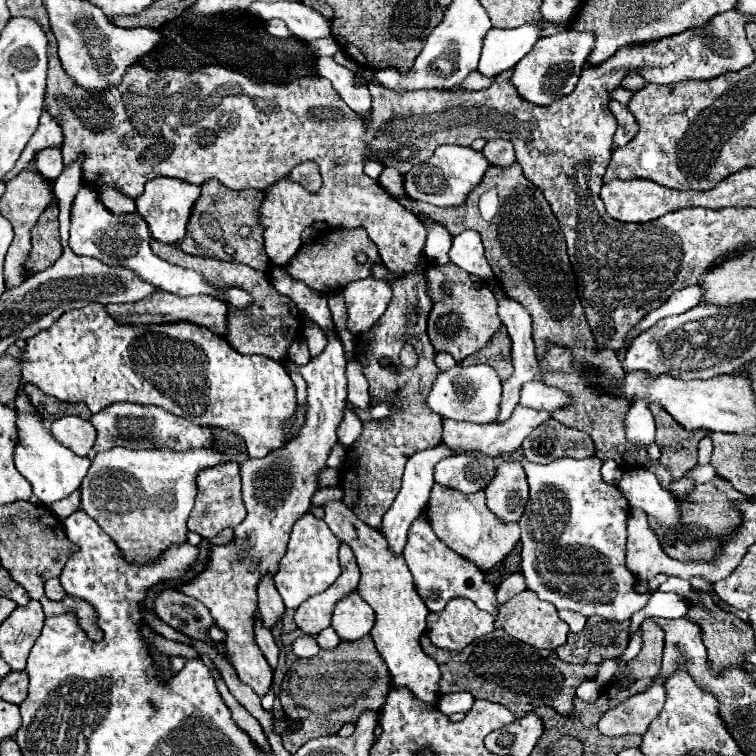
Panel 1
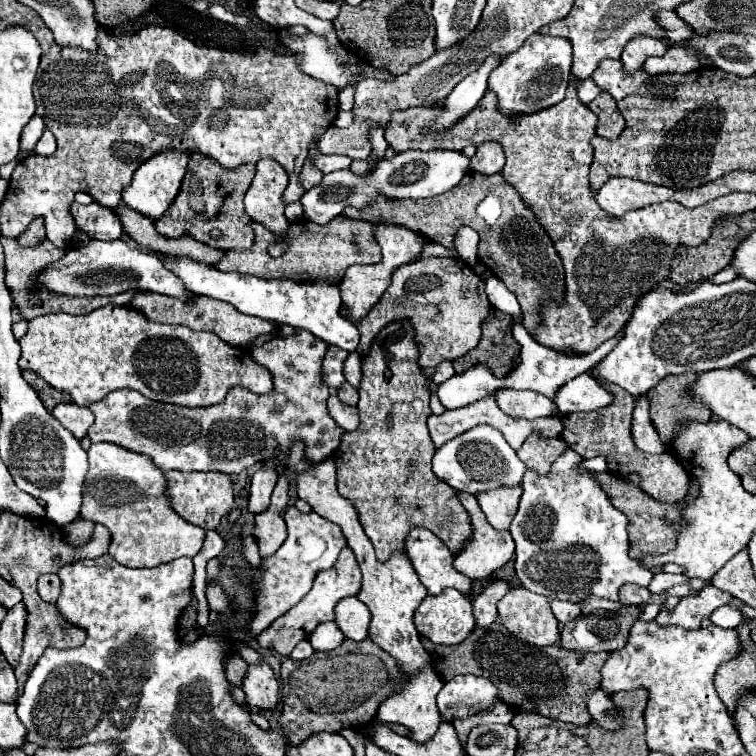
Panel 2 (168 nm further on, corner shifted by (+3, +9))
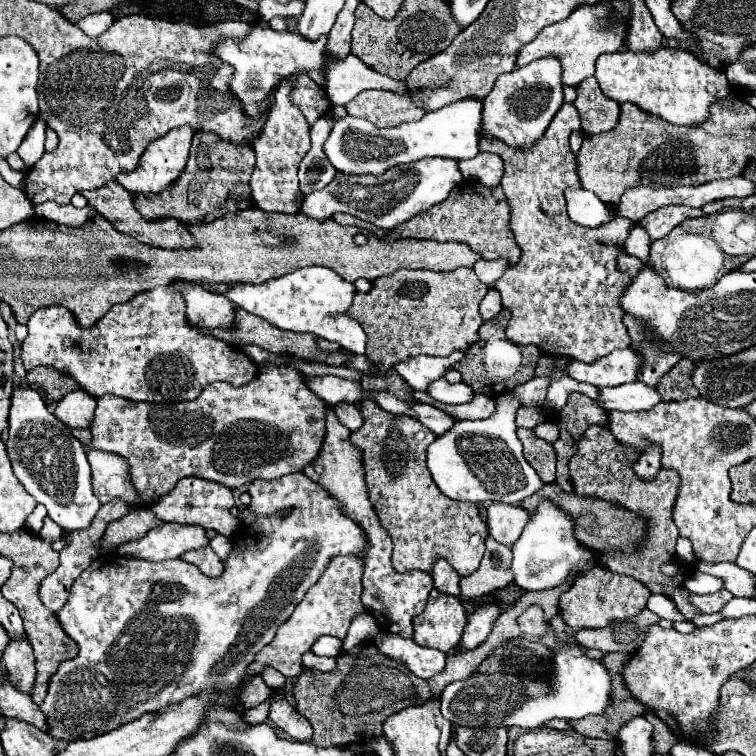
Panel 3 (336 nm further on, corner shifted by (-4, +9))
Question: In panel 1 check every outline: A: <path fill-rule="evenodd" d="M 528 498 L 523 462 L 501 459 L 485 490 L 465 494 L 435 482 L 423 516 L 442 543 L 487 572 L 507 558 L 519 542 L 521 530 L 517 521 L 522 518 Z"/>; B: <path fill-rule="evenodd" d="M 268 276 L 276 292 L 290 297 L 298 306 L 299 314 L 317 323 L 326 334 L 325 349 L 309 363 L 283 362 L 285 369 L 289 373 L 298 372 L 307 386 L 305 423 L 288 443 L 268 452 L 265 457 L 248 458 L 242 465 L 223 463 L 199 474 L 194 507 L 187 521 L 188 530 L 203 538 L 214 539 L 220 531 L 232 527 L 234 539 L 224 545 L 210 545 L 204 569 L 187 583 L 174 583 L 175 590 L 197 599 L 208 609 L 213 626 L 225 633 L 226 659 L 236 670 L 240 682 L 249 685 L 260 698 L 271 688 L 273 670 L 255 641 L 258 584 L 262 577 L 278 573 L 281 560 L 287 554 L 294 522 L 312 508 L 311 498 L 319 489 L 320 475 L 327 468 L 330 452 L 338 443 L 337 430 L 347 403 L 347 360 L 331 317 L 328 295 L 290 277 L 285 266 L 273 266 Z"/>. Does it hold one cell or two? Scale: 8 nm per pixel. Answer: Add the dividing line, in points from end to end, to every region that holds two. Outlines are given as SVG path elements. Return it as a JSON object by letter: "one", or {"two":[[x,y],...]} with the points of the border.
{"A":{"two":[[485,490],[487,506],[502,520],[516,522]]},"B":{"two":[[239,465],[241,498],[246,513],[245,517],[233,528]]}}

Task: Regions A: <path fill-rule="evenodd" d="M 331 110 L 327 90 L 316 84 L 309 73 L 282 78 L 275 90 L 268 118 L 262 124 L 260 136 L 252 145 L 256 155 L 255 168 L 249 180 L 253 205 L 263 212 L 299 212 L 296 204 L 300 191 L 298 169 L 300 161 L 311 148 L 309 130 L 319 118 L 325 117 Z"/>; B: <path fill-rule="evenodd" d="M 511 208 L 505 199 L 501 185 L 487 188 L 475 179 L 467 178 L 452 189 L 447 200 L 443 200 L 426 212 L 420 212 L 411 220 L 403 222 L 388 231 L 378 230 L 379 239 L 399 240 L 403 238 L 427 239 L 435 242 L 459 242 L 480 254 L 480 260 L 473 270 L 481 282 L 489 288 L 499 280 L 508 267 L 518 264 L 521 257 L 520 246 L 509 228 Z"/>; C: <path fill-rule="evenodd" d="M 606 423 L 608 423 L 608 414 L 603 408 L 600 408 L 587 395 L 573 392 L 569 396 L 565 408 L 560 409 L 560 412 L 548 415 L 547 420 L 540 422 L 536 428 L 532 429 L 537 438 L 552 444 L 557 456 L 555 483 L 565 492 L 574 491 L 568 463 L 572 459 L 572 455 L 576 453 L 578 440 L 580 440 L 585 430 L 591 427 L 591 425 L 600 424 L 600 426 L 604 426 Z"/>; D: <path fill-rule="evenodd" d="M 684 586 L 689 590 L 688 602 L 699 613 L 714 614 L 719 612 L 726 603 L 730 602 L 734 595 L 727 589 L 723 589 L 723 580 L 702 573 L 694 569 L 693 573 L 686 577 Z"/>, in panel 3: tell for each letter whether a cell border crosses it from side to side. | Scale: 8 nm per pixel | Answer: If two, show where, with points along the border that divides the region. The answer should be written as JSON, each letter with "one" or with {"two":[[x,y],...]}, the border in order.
{"A":{"two":[[285,78],[291,86],[288,95],[289,99],[310,127]]},"B":{"two":[[481,257],[486,259],[503,258],[509,266]]},"C":{"two":[[548,418],[557,425],[559,430],[557,440],[552,444]]},"D":{"two":[[722,589],[711,593],[690,594]]}}

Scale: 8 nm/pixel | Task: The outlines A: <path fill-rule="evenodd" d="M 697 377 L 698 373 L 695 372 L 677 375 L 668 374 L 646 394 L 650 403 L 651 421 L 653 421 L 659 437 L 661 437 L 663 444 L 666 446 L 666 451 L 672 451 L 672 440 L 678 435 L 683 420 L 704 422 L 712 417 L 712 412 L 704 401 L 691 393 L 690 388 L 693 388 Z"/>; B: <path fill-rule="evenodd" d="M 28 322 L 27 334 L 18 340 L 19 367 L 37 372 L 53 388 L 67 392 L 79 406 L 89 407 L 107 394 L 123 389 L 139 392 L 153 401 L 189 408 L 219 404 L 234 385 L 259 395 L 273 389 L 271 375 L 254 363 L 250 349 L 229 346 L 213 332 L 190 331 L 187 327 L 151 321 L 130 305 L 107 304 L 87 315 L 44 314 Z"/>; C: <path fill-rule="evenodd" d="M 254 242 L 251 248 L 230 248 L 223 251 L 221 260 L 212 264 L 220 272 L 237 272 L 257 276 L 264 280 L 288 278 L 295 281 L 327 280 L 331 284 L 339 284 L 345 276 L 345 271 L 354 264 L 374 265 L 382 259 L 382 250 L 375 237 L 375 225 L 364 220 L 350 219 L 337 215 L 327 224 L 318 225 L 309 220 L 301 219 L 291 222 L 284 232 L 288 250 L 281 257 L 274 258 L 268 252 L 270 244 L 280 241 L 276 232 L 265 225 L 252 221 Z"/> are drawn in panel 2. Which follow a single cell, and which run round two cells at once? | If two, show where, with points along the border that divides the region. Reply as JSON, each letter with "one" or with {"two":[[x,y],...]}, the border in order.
{"A":"one","B":"one","C":"one"}

